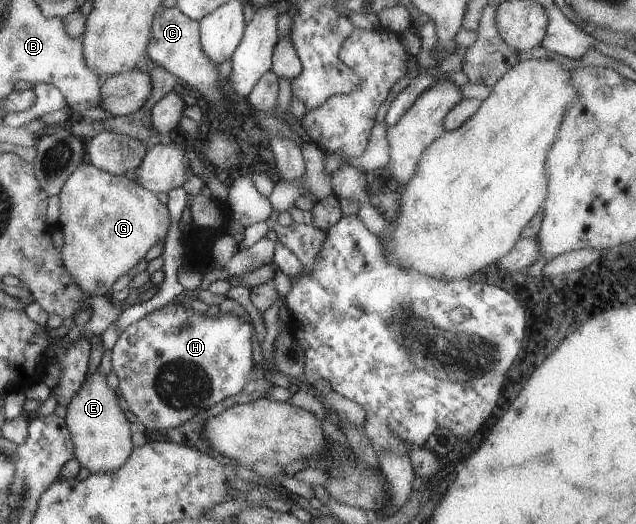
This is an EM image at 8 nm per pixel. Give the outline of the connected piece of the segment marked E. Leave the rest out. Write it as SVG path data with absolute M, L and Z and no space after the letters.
M100 370L89 376L87 373L86 380L67 405L65 417L75 447L75 458L81 467L90 469L91 474L117 470L134 449L130 422L120 407L118 391L108 385L106 377Z

